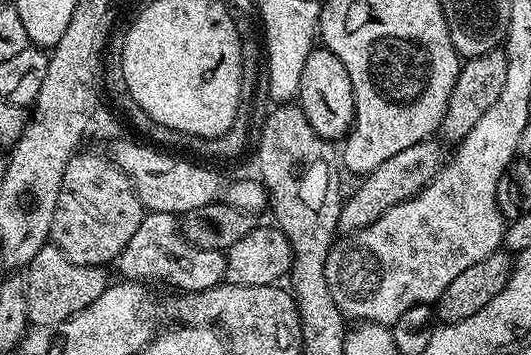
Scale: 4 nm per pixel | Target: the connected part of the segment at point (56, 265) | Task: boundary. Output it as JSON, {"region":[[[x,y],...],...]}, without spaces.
{"region":[[[54,244],[42,247],[38,256],[30,260],[24,274],[26,284],[26,312],[33,327],[47,326],[58,328],[70,320],[82,308],[94,304],[110,284],[109,271],[102,266],[74,264]]]}

